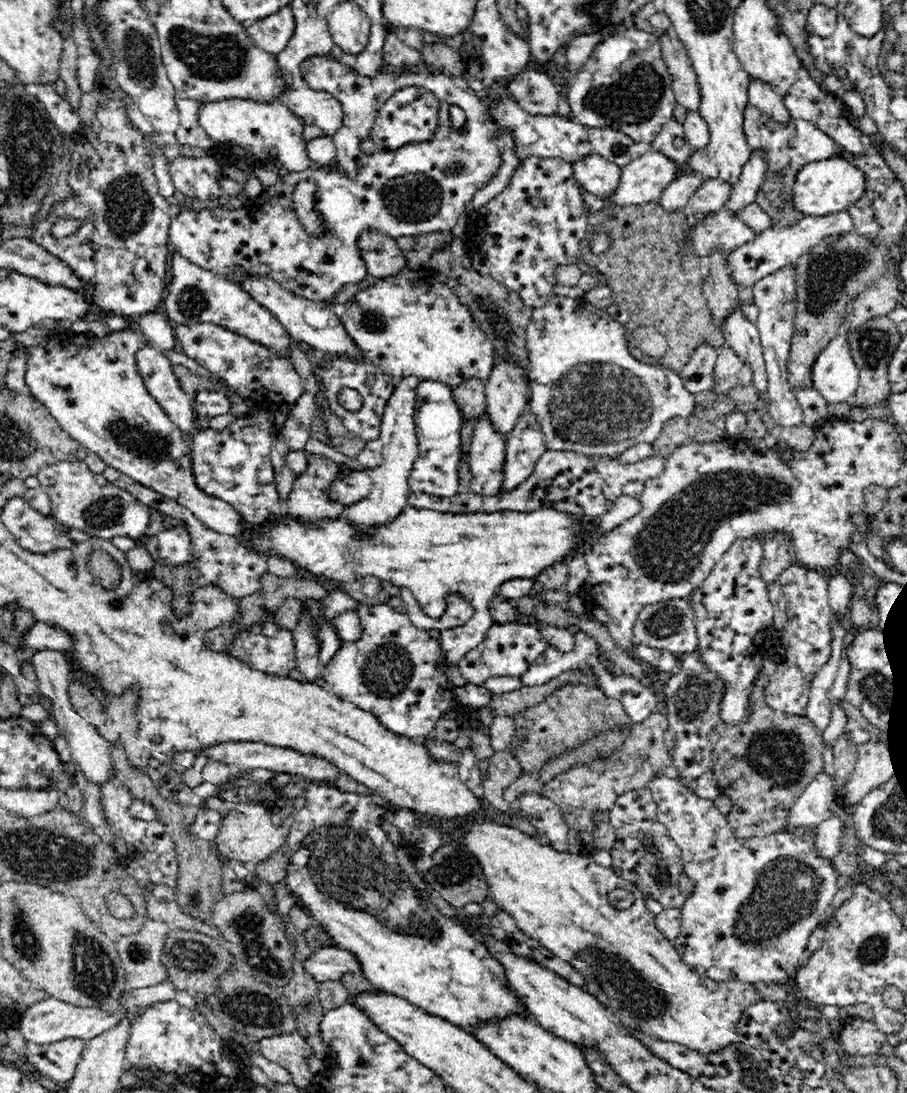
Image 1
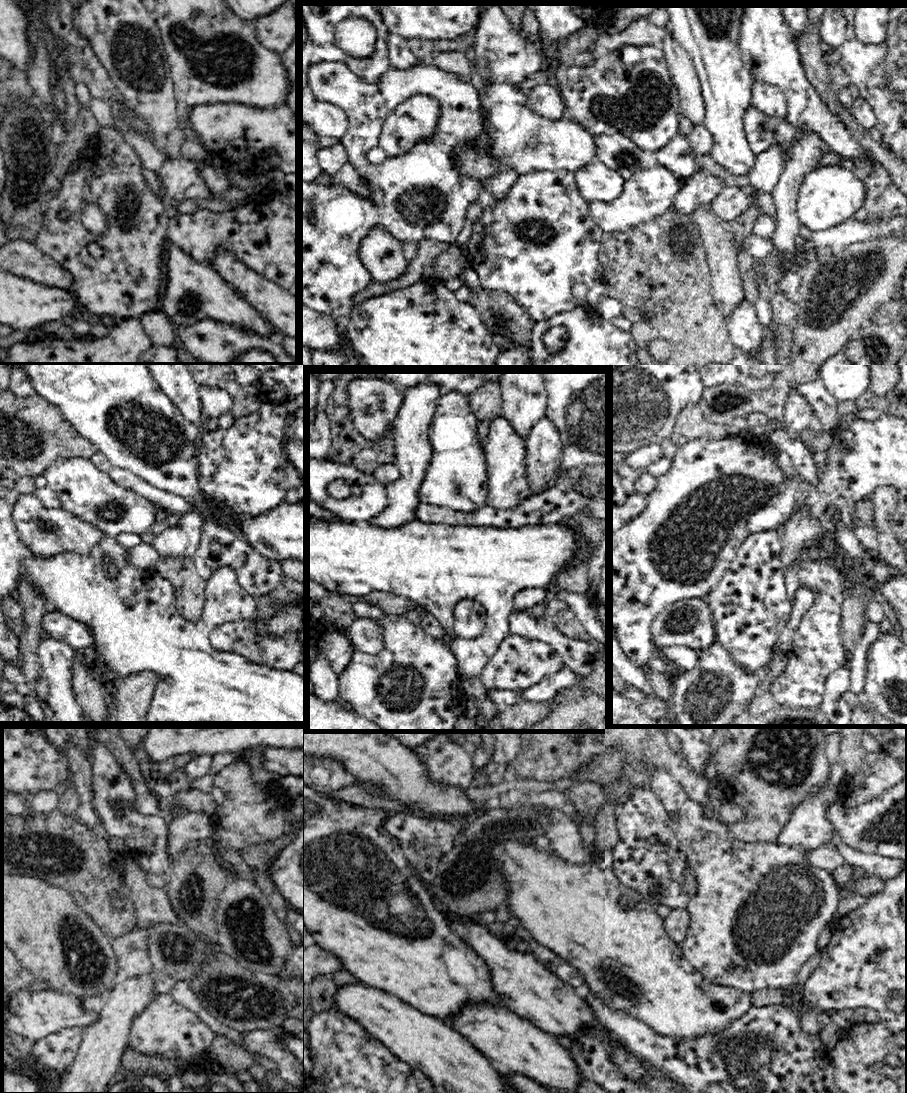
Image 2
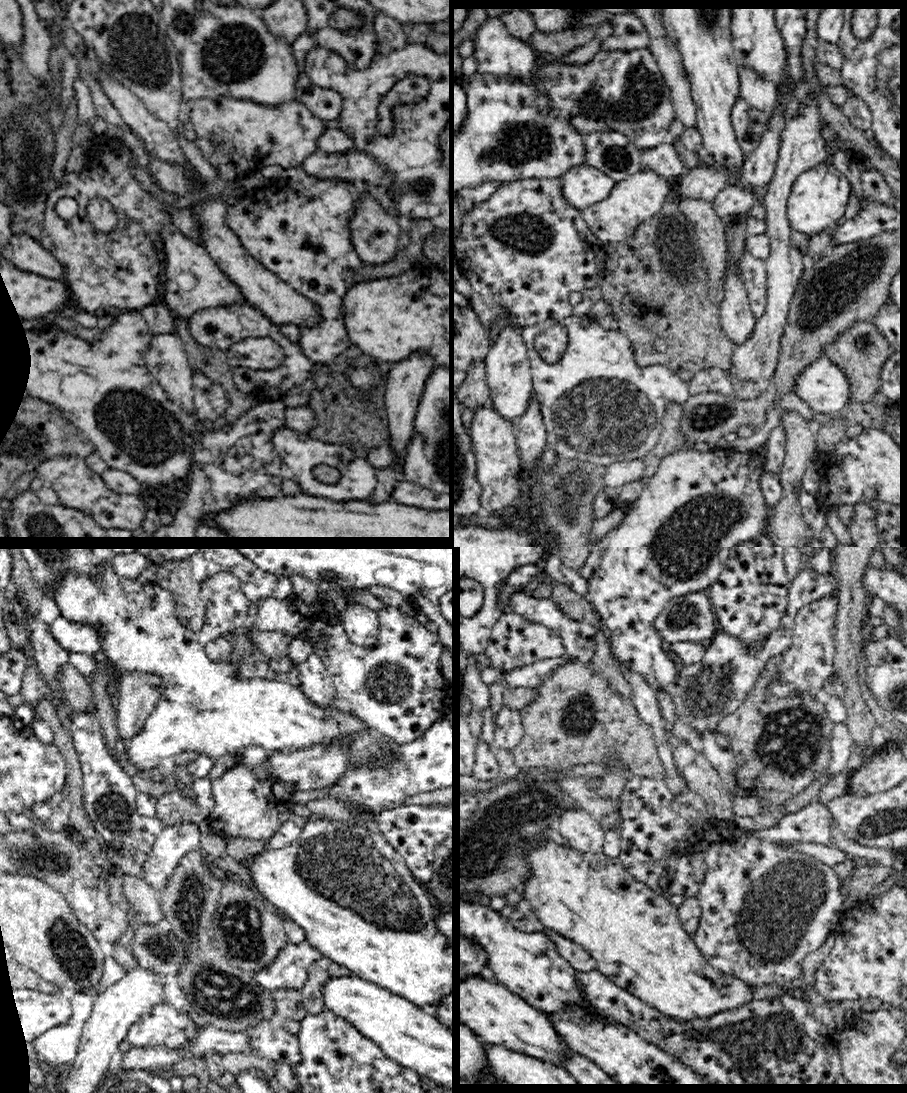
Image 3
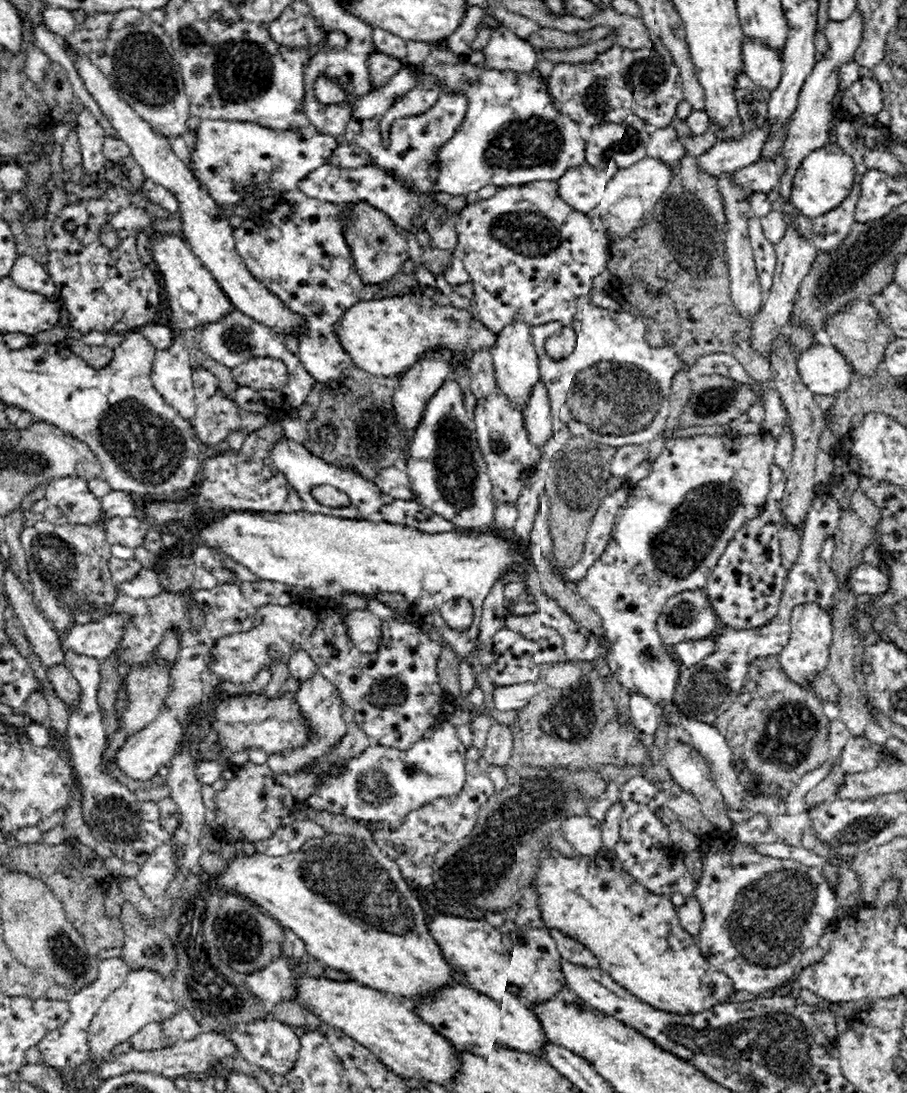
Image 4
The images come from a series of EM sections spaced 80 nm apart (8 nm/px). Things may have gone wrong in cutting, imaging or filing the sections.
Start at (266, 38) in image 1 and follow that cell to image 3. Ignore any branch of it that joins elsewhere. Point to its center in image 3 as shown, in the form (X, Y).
(287, 19)

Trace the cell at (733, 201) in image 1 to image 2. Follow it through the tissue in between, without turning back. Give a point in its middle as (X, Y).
(769, 166)

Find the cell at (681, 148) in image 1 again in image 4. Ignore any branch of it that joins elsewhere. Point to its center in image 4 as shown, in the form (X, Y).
(664, 143)

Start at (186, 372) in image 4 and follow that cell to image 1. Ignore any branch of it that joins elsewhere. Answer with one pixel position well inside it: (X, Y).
(157, 371)

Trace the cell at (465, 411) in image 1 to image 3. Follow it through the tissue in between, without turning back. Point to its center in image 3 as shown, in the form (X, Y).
(474, 392)

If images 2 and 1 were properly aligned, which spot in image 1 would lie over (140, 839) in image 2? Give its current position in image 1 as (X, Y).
(145, 845)

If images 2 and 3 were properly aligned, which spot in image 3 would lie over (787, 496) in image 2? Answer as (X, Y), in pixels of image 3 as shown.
(773, 509)

